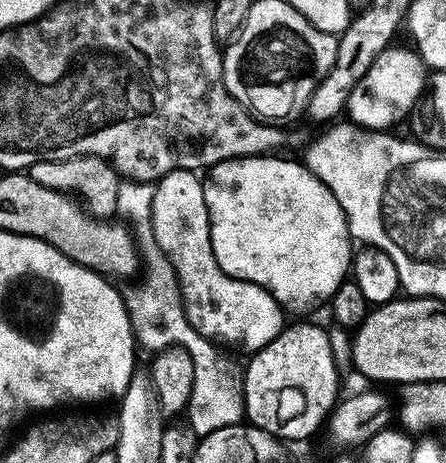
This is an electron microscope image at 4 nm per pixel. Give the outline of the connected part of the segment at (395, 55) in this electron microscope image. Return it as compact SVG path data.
M388 47L375 58L369 71L353 87L345 108L355 125L368 131L387 131L398 121L406 122L415 112L429 84L429 69L414 48Z

